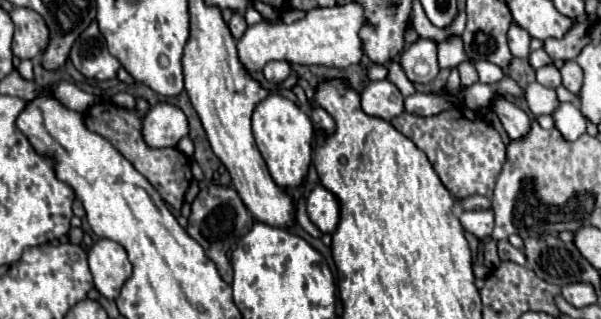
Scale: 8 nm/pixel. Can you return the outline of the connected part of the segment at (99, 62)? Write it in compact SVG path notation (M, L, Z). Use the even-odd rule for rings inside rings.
M92 21L76 39L72 51L70 51L70 59L74 63L74 67L90 79L98 79L98 81L106 81L106 79L114 79L120 63L118 59L114 59L108 53L106 41L98 29L98 23Z

